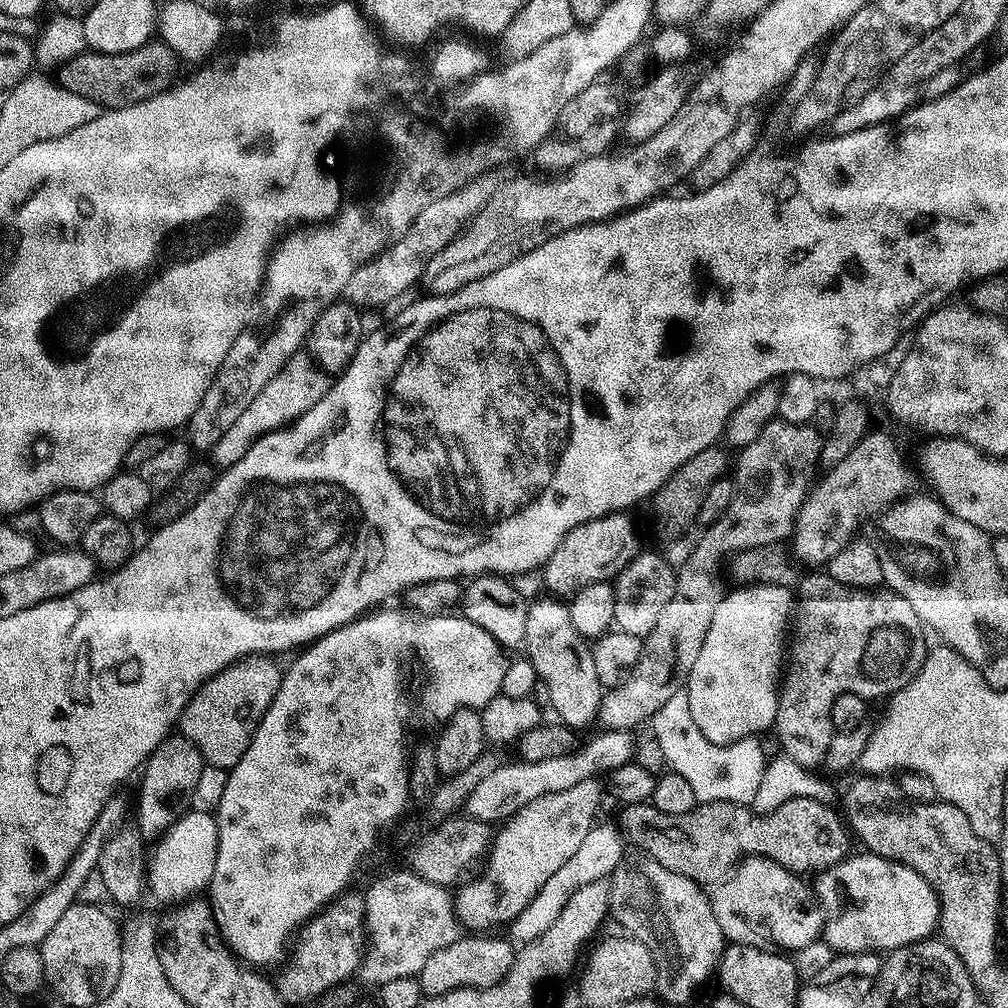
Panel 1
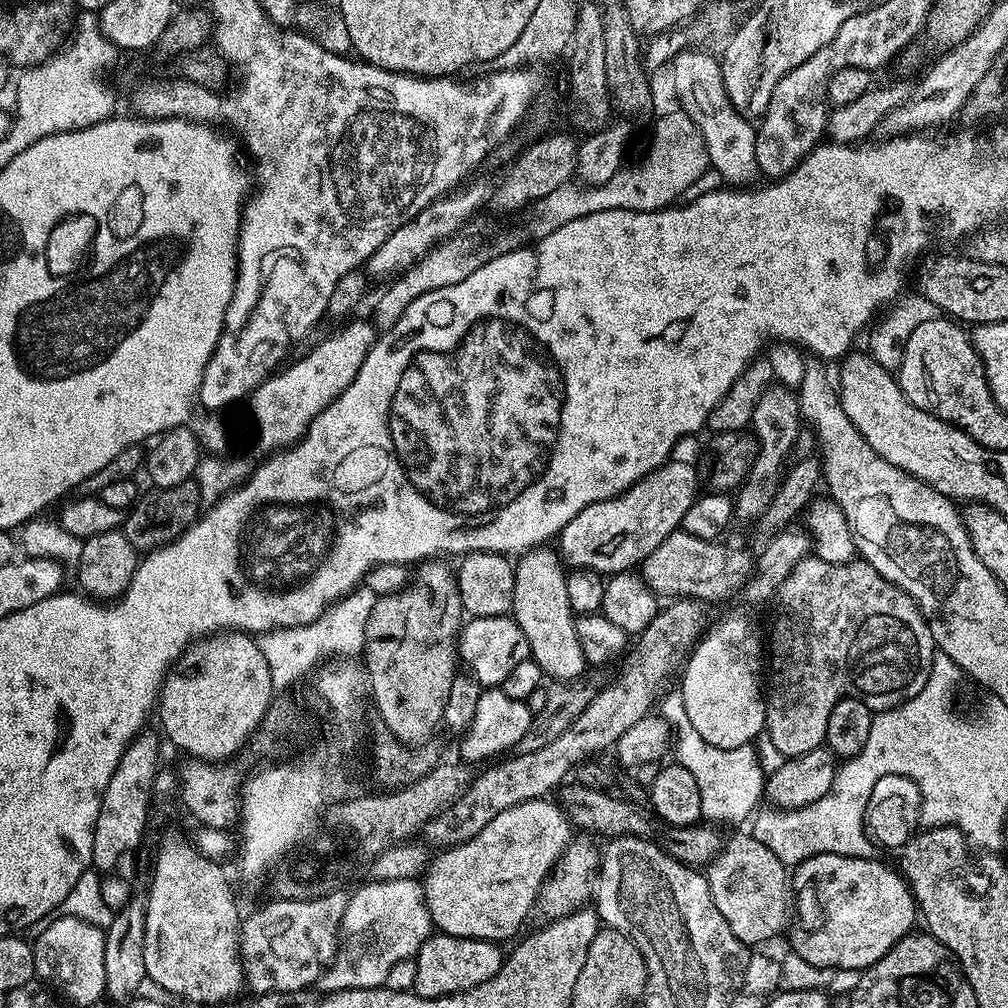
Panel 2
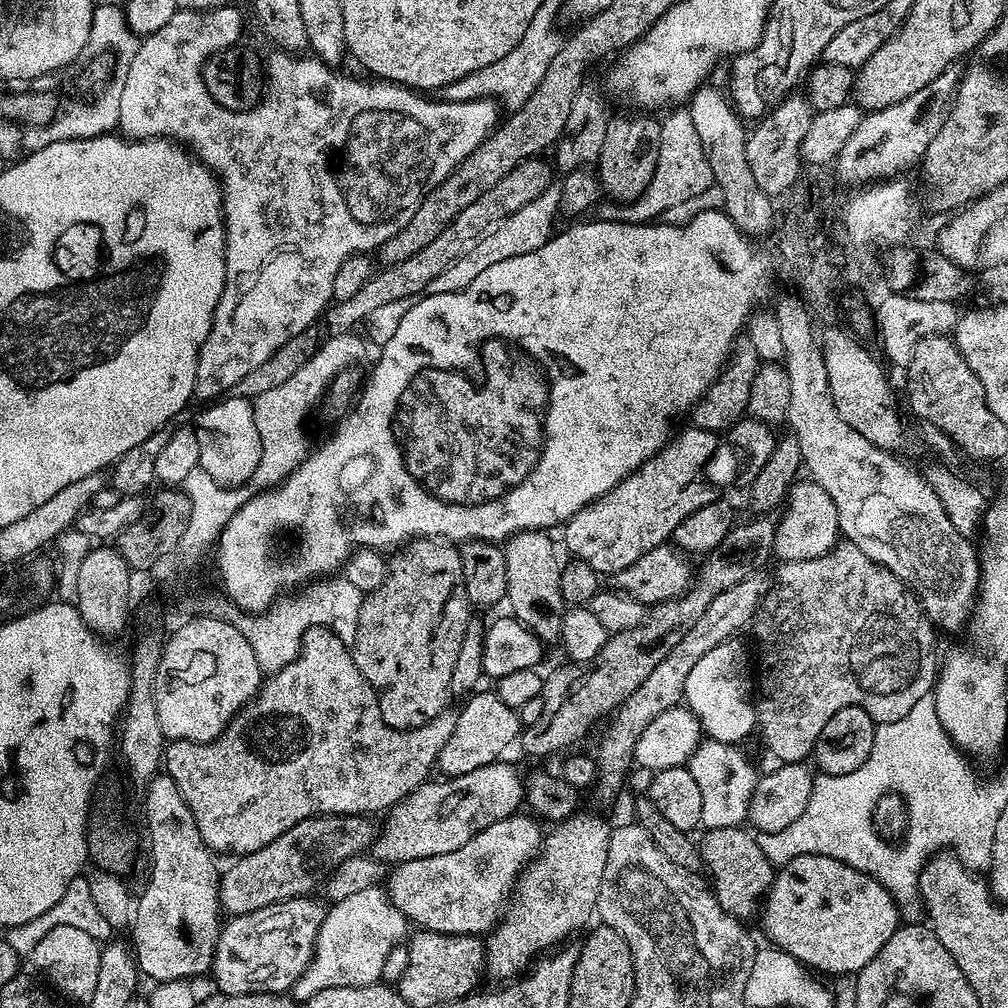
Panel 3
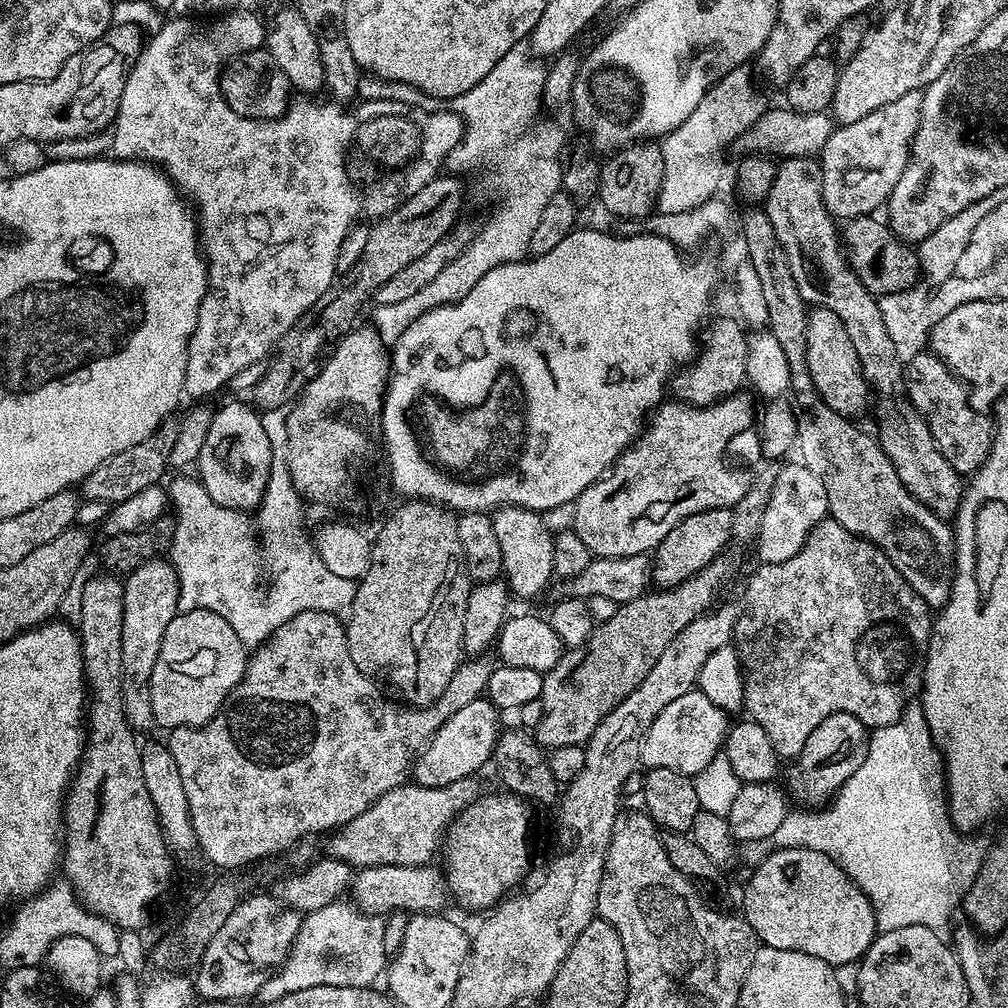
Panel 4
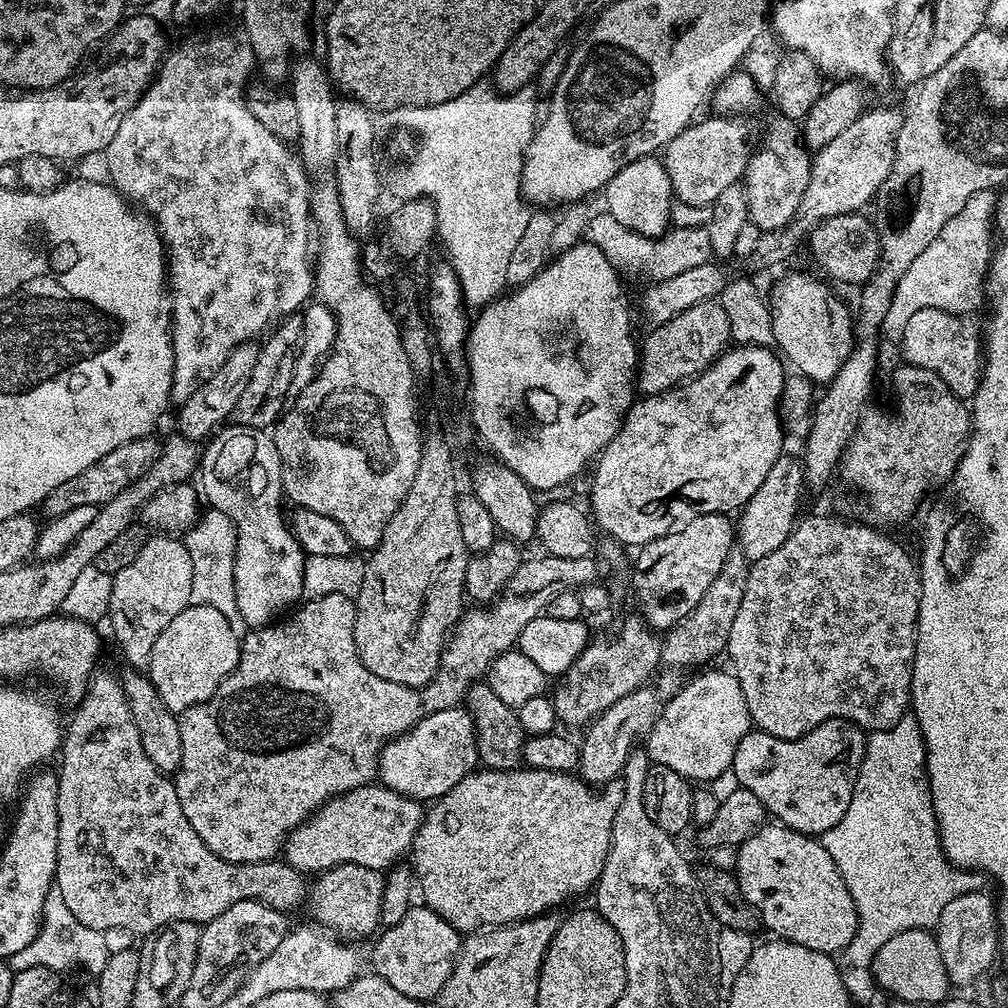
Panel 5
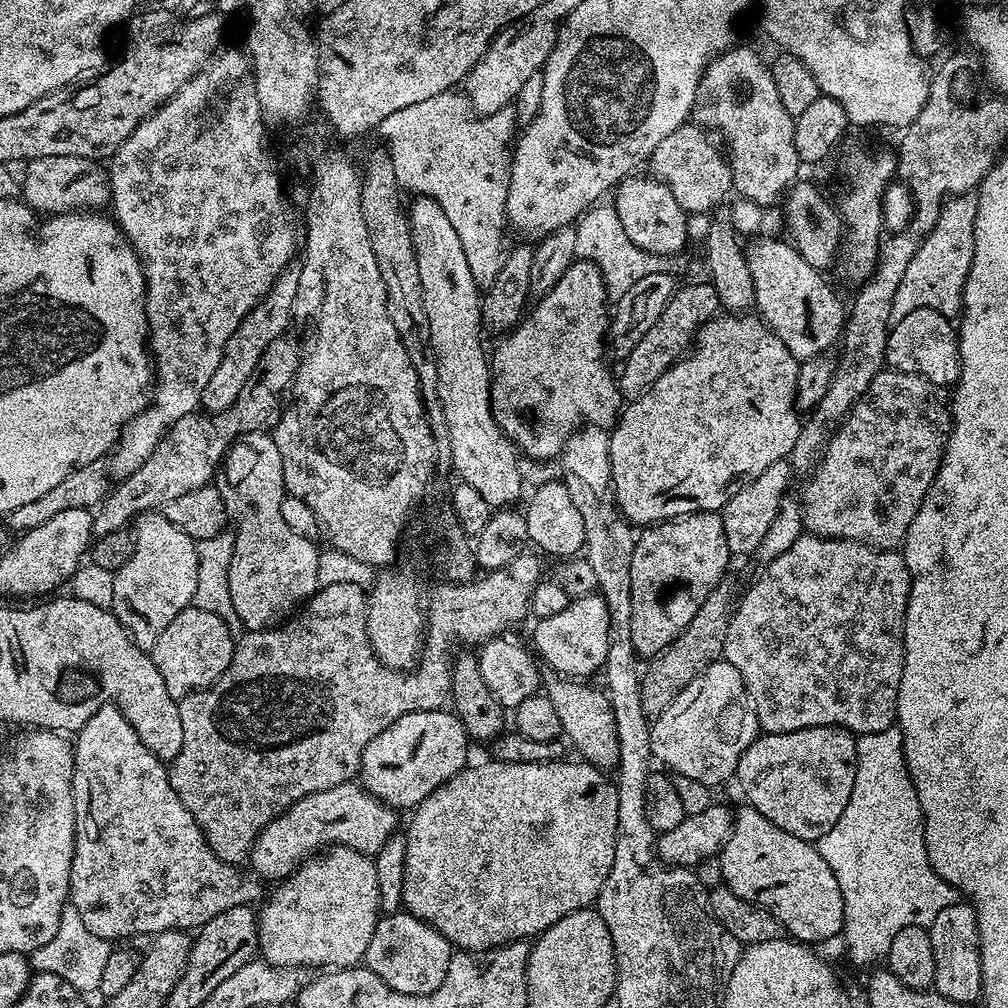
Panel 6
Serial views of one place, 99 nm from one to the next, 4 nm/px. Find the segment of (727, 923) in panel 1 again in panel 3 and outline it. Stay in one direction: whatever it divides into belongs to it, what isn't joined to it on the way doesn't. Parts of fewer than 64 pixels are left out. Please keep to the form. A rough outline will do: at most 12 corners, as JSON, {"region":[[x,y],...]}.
{"region":[[745,827],[709,828],[701,861],[716,900],[747,920],[775,867]]}

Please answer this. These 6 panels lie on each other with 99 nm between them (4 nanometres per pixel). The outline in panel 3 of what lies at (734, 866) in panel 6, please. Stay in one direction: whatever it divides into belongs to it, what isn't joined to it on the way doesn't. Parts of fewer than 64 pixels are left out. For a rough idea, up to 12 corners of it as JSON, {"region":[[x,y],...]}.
{"region":[[796,856],[762,900],[775,947],[862,971],[902,913],[878,881]]}

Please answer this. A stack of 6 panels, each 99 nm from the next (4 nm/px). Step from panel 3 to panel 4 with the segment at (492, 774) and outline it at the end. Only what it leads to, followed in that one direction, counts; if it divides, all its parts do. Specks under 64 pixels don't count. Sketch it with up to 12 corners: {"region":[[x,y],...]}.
{"region":[[479,779],[386,790],[331,833],[352,865],[425,866]]}

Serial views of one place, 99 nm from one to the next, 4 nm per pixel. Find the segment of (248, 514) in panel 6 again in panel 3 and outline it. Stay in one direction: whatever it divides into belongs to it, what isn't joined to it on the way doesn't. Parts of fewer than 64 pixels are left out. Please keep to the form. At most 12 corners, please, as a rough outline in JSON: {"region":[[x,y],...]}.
{"region":[[224,396],[195,427],[200,467],[235,488],[257,473],[253,401]]}

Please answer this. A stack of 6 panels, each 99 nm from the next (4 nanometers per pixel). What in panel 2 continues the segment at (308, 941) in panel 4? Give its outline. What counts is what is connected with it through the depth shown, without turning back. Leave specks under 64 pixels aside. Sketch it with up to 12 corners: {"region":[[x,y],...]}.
{"region":[[419,879],[349,895],[321,993],[383,986],[433,935]]}

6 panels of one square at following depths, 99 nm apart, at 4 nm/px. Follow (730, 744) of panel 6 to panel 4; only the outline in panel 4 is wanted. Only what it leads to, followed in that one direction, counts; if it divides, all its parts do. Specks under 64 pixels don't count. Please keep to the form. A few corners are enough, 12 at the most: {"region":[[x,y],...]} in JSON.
{"region":[[682,694],[639,743],[645,769],[695,777],[721,755],[729,717]]}

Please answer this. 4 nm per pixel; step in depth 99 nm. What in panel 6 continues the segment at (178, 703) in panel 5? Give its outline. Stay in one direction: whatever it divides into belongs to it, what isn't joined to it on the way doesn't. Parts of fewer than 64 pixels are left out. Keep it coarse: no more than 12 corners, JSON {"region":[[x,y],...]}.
{"region":[[189,606],[150,655],[179,698],[230,666],[234,633]]}

